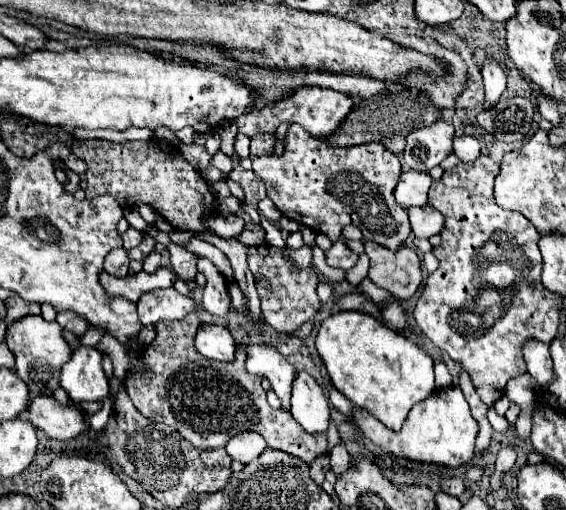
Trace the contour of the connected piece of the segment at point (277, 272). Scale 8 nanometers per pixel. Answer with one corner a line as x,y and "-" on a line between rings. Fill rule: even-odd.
269,244
247,248
247,264
255,280
259,282
257,290
261,296
263,318
277,332
295,332
299,330
301,324
305,324
321,310
321,302
317,298
317,274
311,266
309,268
295,266
291,260
283,256
281,248

